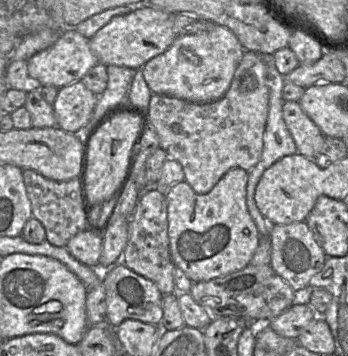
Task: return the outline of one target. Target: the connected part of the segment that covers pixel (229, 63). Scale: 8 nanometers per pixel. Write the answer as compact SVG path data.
M215 24L197 34L177 36L165 52L145 63L141 72L154 94L206 103L220 99L227 92L244 52L245 49L229 28Z

